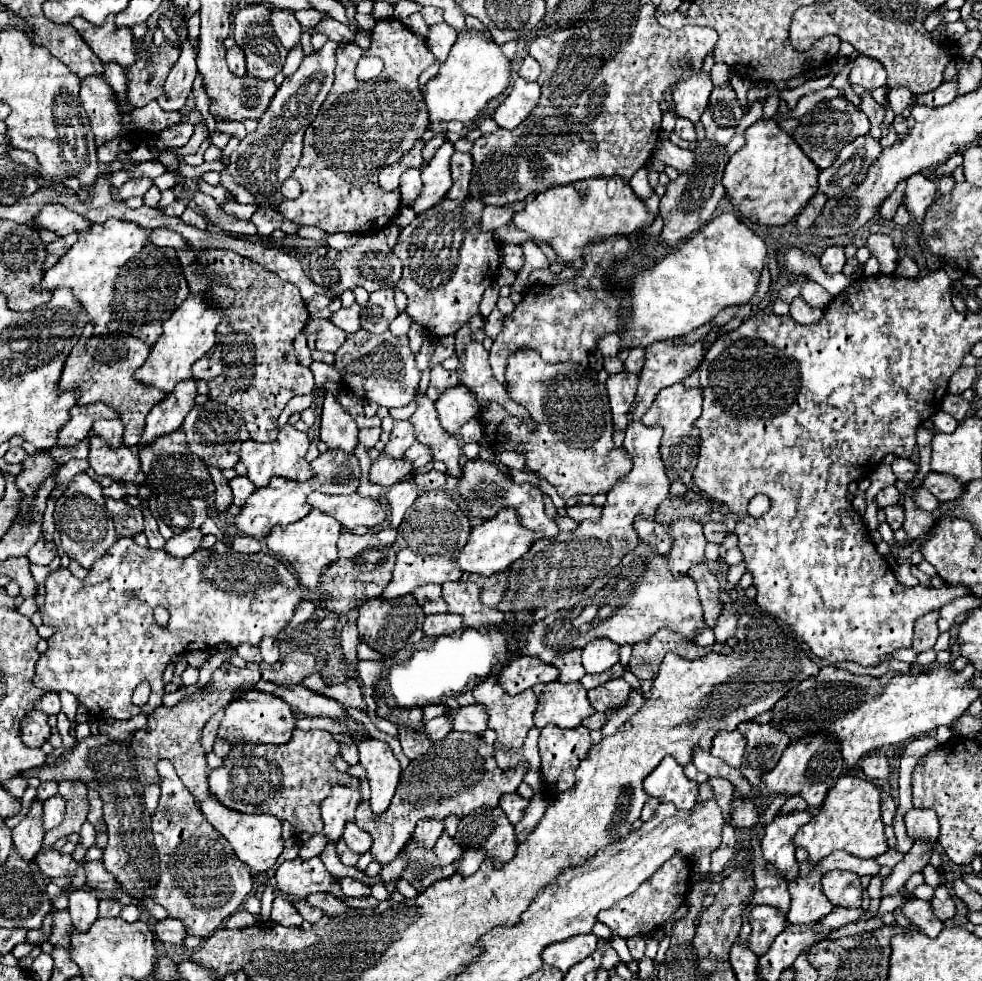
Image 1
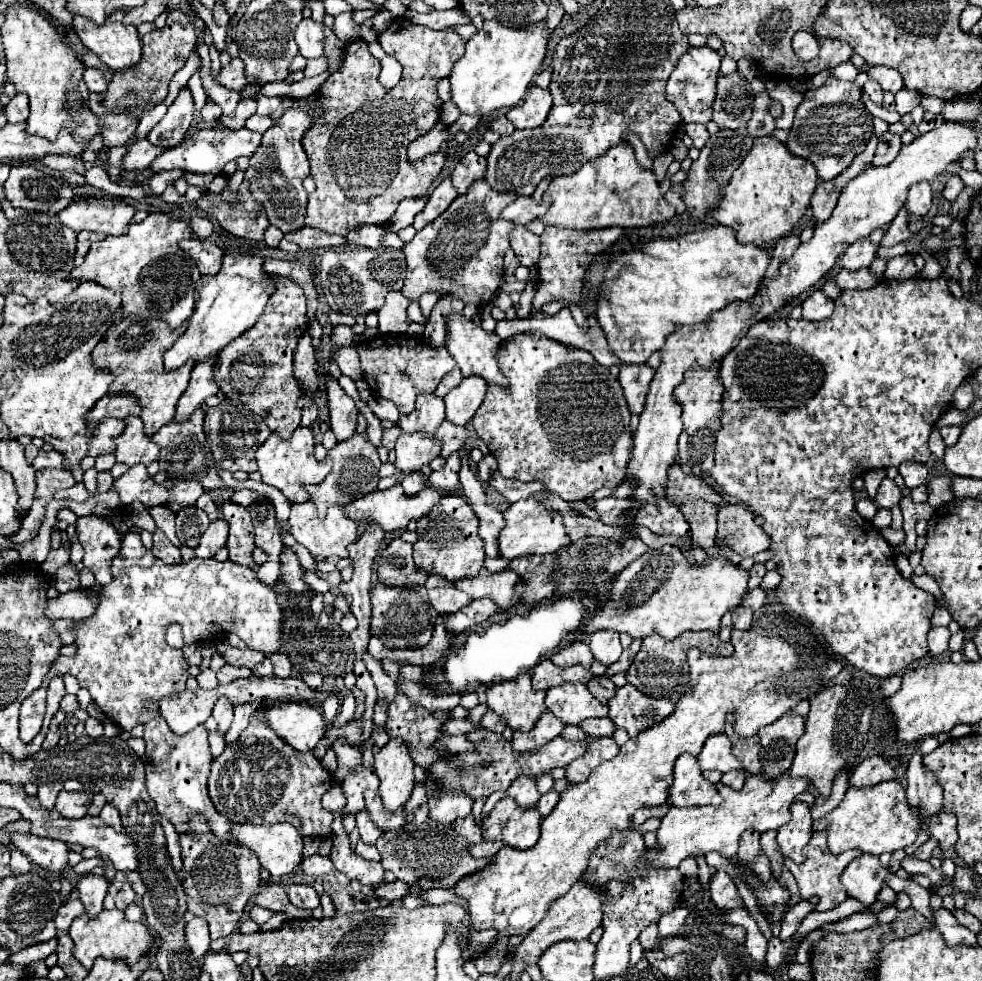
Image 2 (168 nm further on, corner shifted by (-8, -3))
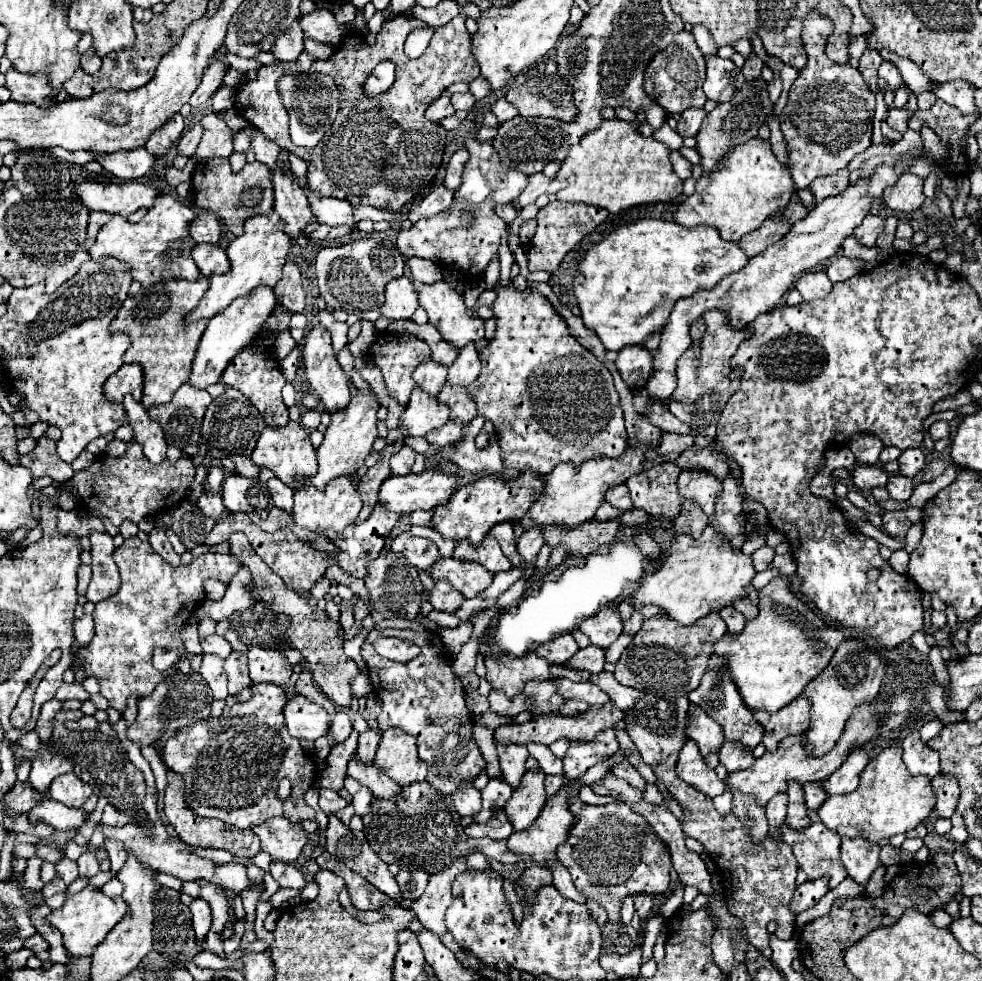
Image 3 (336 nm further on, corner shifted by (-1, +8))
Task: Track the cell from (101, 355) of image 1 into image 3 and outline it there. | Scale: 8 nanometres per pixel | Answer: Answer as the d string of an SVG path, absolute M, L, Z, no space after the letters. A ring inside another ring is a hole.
M199 277L195 283L185 279L167 279L163 283L151 285L151 289L141 289L137 283L135 295L129 295L129 299L123 301L119 315L111 321L111 333L127 333L131 337L131 347L127 349L127 355L123 355L123 361L137 363L143 369L141 405L145 409L171 401L173 393L187 381L191 361L207 321L199 321L197 325L181 325L181 321L189 311L195 309L195 305L199 305L207 289L207 277Z

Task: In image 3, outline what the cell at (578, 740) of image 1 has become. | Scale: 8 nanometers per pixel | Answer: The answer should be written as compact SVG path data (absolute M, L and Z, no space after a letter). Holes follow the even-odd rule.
M615 729L601 731L593 741L583 743L571 743L565 757L563 757L563 771L565 777L573 779L583 775L589 767L605 761L619 749Z

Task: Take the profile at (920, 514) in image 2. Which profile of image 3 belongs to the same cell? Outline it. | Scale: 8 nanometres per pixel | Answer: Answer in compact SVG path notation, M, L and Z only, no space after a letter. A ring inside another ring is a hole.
M895 475L887 483L887 491L889 491L891 499L895 499L895 501L909 501L911 491L913 491L913 479L903 477L903 475Z

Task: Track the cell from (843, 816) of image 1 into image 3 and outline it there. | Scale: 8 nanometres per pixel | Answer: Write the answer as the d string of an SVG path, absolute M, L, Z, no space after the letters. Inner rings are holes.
M887 747L869 761L861 775L861 783L853 793L831 795L817 809L821 821L839 833L839 837L863 837L881 841L897 833L907 833L925 821L935 807L935 795L927 777L911 777L901 759L901 747Z

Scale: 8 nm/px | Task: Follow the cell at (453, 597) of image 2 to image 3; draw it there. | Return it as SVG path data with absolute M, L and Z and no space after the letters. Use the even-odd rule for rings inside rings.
M449 557L433 563L431 579L449 581L455 589L459 589L459 593L463 593L465 599L469 599L481 593L485 587L489 587L493 575L489 575L487 569L481 567L479 563L463 563Z

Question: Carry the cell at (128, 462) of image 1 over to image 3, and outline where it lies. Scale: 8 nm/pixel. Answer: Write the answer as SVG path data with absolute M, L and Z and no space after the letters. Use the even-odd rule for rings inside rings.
M131 395L123 399L125 413L129 417L129 425L133 429L133 441L143 445L143 453L151 463L161 463L165 459L167 443L163 437L163 431L157 421L153 421L147 411L137 403Z

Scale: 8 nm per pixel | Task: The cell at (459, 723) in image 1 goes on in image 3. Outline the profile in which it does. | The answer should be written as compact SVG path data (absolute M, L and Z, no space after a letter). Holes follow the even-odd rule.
M491 691L487 699L489 699L491 711L495 711L499 715L505 715L505 717L515 717L521 711L527 709L527 703L525 703L525 697L523 695L517 695L513 699L507 699L501 691Z

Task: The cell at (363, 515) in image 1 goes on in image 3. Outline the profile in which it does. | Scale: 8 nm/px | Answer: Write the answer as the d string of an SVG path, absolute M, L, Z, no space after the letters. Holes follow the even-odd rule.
M423 471L419 475L389 475L379 491L379 501L385 509L399 515L413 513L417 509L433 509L449 501L451 493L457 489L457 477Z

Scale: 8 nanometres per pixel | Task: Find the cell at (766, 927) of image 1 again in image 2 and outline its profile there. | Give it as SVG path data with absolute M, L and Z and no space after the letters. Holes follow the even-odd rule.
M808 898L808 900L800 900L796 906L792 906L788 912L786 912L786 916L784 916L784 920L782 920L782 930L780 930L780 940L788 940L796 930L798 930L798 926L802 924L802 920L810 914L810 912L814 912L814 908L816 908L816 904L818 904L818 898Z

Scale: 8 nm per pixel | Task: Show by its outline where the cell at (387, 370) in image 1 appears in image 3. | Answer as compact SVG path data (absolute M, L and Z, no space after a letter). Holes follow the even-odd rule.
M383 333L380 337L385 338L387 343L375 341L369 349L369 357L381 369L389 395L393 399L397 399L399 405L407 405L411 389L415 388L415 382L412 378L413 371L419 367L419 363L423 363L431 355L430 347L425 341L414 336L400 337Z

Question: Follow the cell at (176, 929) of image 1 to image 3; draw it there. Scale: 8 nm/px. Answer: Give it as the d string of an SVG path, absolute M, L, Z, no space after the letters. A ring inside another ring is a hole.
M195 899L191 903L191 915L193 915L193 929L195 929L195 943L199 947L199 953L203 951L203 941L205 941L205 935L209 931L209 925L211 925L211 909L209 905L203 901L203 899Z

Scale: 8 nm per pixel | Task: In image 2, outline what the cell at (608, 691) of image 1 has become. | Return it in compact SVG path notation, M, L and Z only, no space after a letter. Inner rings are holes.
M602 676L602 678L592 678L590 682L588 682L588 690L590 690L590 694L596 698L596 700L600 700L602 704L606 704L608 700L610 700L610 696L614 696L614 684L612 684L612 680L610 678L606 678L606 676Z

